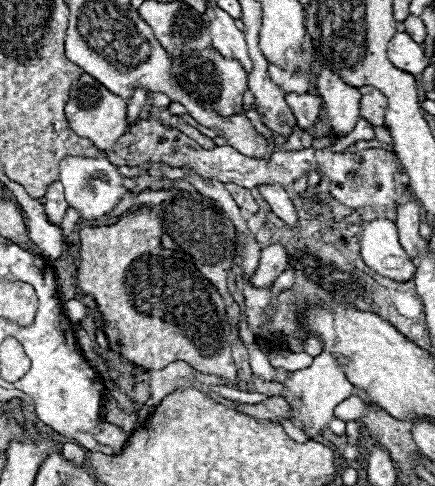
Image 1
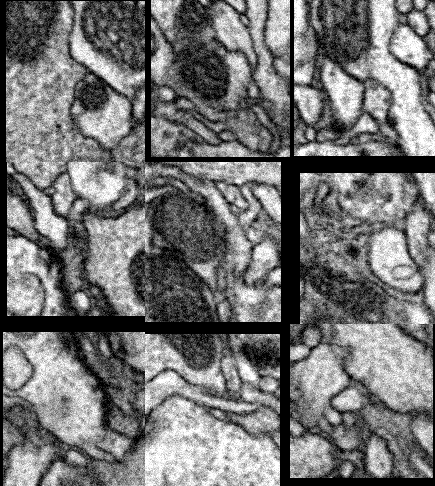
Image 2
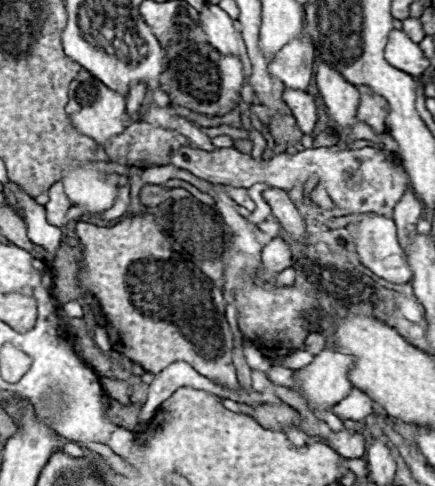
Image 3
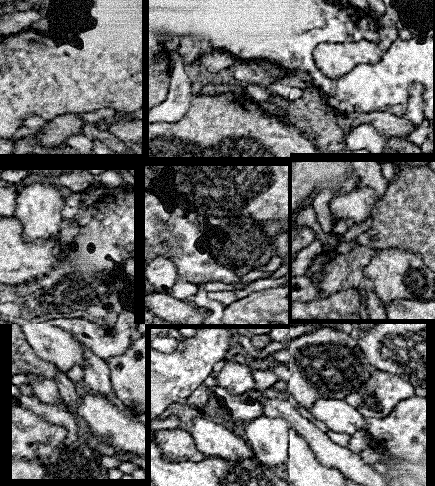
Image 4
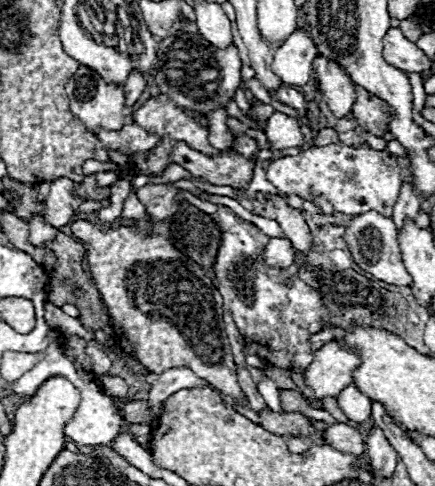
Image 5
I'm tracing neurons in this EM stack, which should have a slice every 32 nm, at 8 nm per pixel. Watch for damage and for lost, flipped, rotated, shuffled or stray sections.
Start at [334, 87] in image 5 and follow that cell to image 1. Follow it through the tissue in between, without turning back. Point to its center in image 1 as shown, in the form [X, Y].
[343, 103]

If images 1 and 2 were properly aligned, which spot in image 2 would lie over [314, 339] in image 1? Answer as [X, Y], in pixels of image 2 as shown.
[311, 331]

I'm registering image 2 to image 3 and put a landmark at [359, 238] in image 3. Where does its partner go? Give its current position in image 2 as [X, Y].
[369, 248]

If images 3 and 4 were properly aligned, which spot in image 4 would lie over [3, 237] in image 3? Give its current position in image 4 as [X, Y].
[391, 111]

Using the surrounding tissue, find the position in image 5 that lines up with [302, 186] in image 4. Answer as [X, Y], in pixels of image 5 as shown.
[120, 234]

